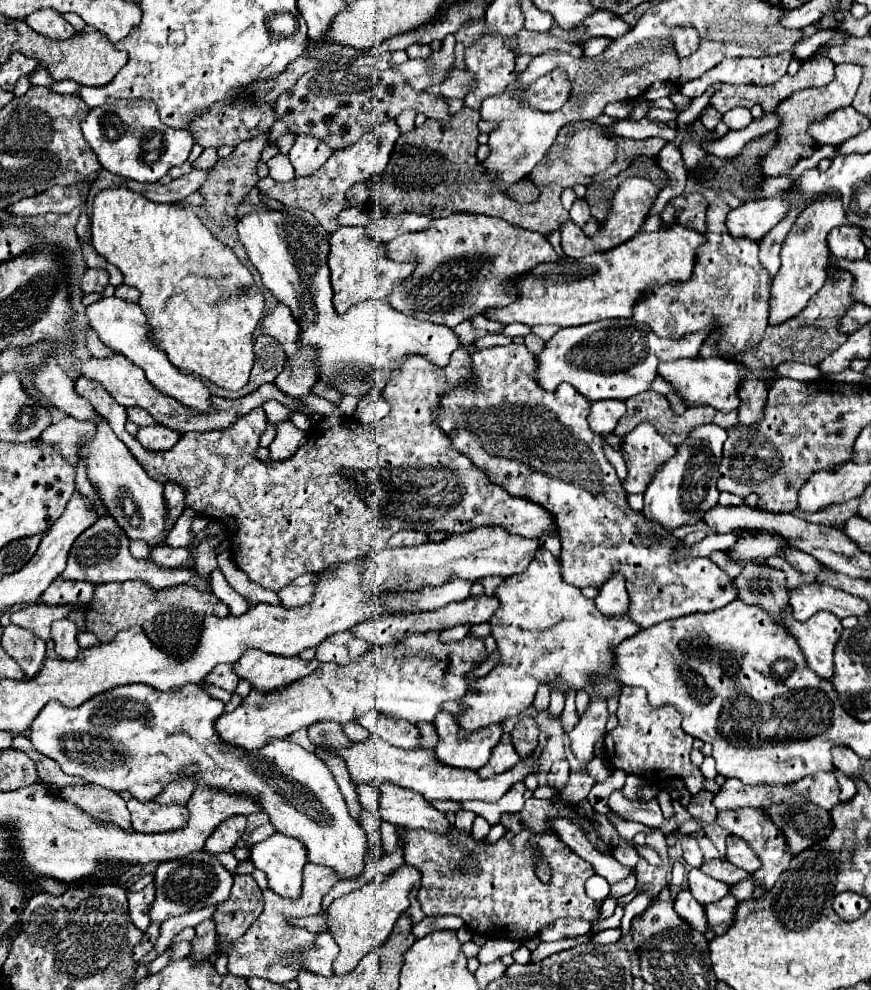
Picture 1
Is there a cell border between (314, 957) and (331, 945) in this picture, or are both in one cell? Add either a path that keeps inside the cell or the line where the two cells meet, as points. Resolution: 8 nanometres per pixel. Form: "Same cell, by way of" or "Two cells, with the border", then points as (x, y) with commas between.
Same cell, by way of (323, 952)

